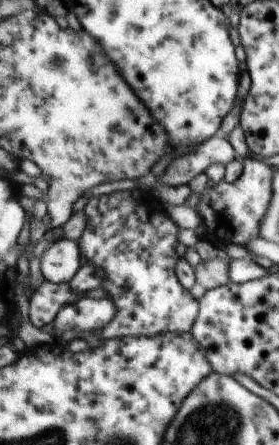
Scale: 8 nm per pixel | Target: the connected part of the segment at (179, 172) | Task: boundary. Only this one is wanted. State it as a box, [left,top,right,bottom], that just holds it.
[158,134,236,186]

